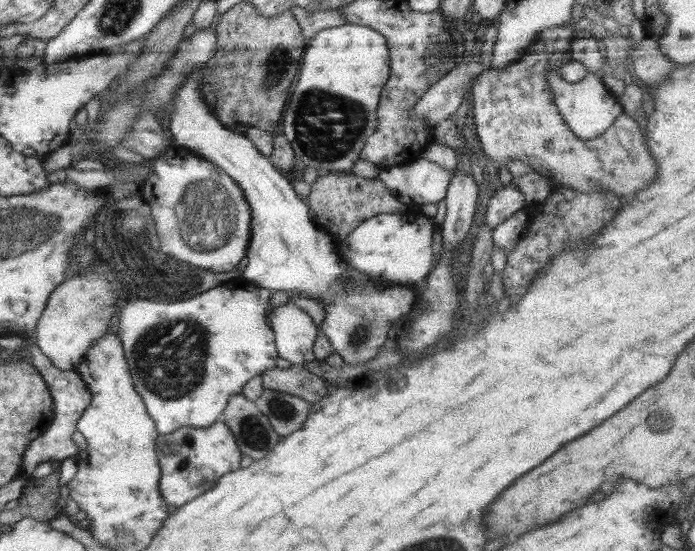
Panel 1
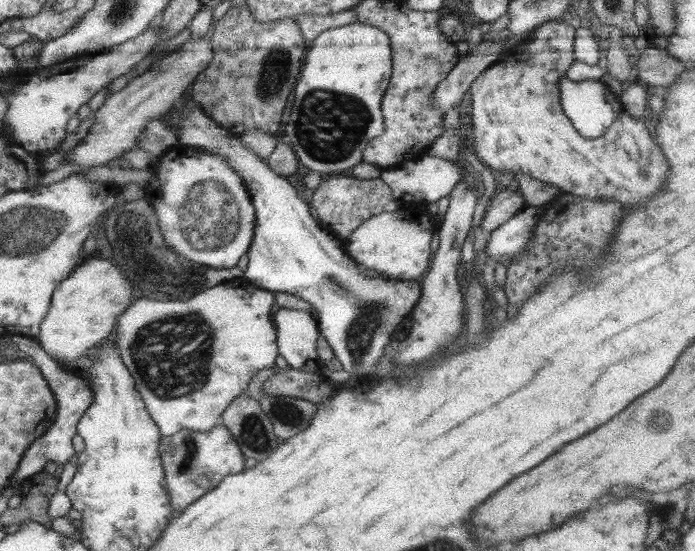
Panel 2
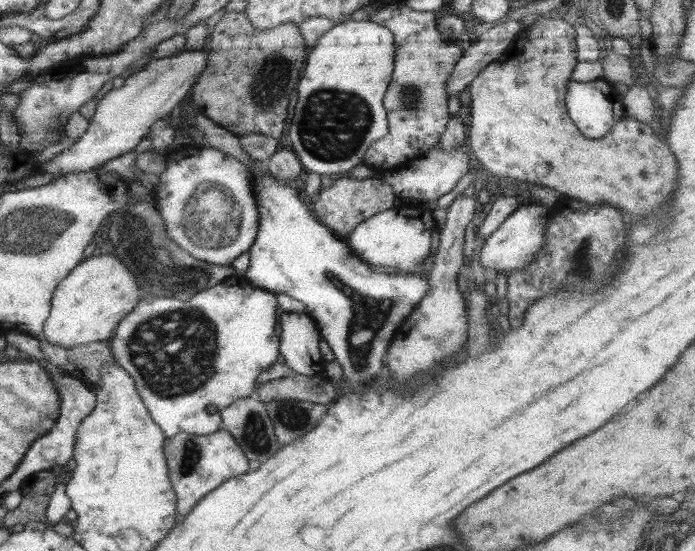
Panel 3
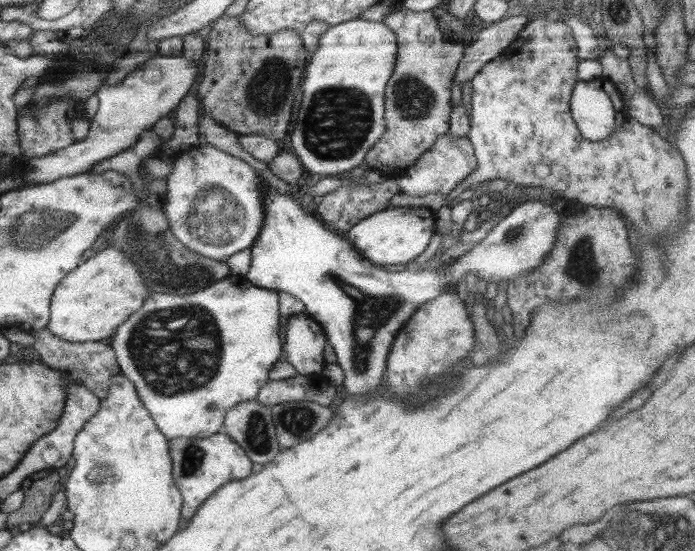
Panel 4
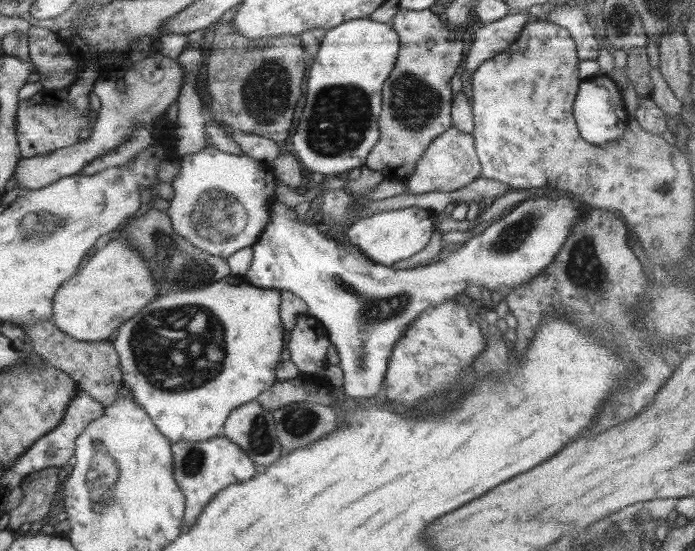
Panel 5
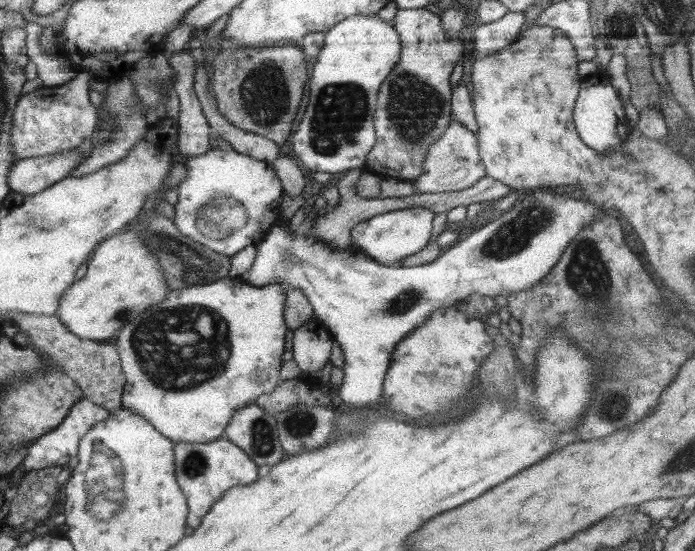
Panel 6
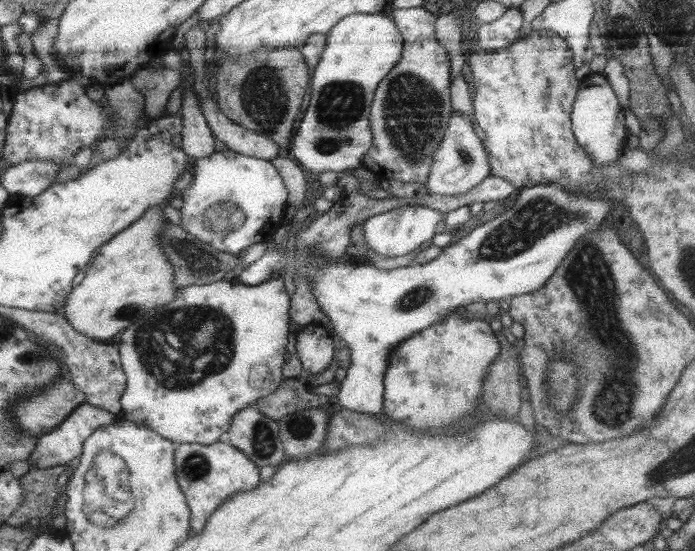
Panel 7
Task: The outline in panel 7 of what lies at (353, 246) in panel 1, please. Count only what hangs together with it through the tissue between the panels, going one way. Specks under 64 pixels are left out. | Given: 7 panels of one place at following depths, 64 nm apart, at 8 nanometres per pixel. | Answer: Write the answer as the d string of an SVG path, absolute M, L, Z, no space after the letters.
M409 202L406 205L390 209L388 212L377 214L362 221L364 238L377 255L384 258L396 258L404 256L418 248L423 242L430 242L436 234L436 226L442 222L442 213L430 208L428 205L420 205Z

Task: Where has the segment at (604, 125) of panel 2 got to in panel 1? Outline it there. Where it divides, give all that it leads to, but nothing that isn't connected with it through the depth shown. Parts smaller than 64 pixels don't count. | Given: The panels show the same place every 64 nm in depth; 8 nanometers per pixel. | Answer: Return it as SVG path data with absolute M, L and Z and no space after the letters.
M550 69L546 72L546 80L548 84L552 84L558 114L566 121L571 131L581 139L600 138L605 130L613 125L615 119L623 113L619 105L618 94L610 89L607 82L603 82L590 72L582 81L571 84L561 78L558 71Z

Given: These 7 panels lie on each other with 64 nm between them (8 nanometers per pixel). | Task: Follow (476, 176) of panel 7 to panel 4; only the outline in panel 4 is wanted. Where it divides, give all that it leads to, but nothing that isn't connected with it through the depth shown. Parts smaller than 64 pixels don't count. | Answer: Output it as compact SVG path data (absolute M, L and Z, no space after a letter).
M444 133L410 168L398 175L390 176L390 179L394 179L396 186L400 188L400 193L406 196L448 195L462 180L473 174L476 167L477 158L469 138Z

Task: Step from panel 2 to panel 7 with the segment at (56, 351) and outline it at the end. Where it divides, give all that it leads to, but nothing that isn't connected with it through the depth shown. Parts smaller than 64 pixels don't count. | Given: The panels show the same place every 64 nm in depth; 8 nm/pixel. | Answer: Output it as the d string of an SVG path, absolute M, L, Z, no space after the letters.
M152 206L135 223L115 234L99 251L93 255L86 268L86 276L71 290L63 306L63 315L69 320L70 326L99 342L114 341L133 321L156 307L170 304L175 297L177 286L172 263L159 243L159 234L165 226L163 206Z

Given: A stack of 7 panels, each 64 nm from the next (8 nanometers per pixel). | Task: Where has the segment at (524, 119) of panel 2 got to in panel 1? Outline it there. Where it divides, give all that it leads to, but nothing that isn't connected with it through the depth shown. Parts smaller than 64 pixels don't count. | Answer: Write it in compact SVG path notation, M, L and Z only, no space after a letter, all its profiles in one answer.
M568 27L544 29L537 41L524 50L524 56L520 56L520 60L514 60L514 64L508 64L508 68L502 70L484 70L476 78L472 86L472 100L474 100L474 124L481 150L498 166L506 166L509 158L516 158L532 167L538 174L548 177L554 184L564 185L584 194L608 190L619 198L626 198L630 194L634 196L640 190L644 190L656 176L656 159L649 151L644 129L640 128L636 120L621 113L600 138L581 139L558 114L554 95L546 82L546 72L550 69L558 71L571 61L571 42L576 33L574 28Z

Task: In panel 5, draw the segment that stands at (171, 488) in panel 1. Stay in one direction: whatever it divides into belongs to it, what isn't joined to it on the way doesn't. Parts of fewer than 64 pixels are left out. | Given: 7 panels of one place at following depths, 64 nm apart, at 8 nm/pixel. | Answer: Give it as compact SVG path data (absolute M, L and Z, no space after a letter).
M220 434L202 442L178 440L171 443L174 478L185 496L183 522L192 525L220 490L250 480L256 474L254 461L231 440Z

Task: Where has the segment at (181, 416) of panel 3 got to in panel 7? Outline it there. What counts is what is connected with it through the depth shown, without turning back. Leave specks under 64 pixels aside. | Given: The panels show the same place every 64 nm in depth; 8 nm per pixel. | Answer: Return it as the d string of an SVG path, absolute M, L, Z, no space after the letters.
M278 275L270 277L262 284L252 286L242 284L236 280L226 281L222 278L213 283L203 285L191 284L190 286L177 289L174 300L170 304L156 307L154 311L143 314L114 340L127 378L125 391L121 398L121 416L134 424L141 424L151 428L154 432L171 440L176 445L182 443L202 443L204 446L208 446L218 442L219 435L223 432L228 432L233 416L239 410L248 406L254 406L259 398L272 394L283 381L284 354L286 354L288 333L290 332L289 308L290 296L286 293L283 277Z

